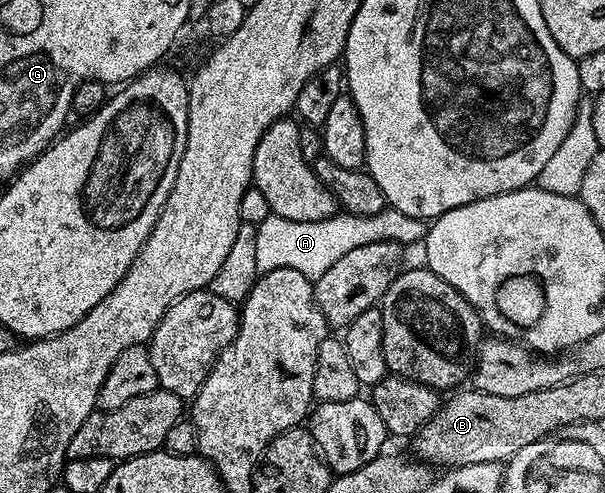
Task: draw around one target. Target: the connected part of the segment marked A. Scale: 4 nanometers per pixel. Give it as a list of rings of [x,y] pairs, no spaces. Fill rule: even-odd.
[[[386,206],[384,211],[374,215],[351,215],[338,213],[323,221],[287,221],[287,217],[270,214],[267,221],[257,226],[255,233],[255,265],[258,272],[275,269],[295,269],[303,277],[316,281],[344,257],[351,249],[360,249],[372,243],[420,244],[426,236],[427,223],[424,219],[407,217],[394,207]]]

